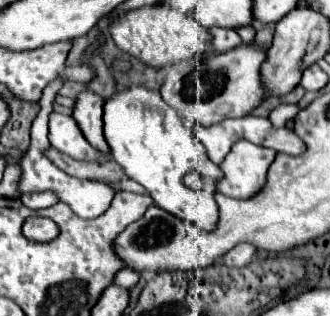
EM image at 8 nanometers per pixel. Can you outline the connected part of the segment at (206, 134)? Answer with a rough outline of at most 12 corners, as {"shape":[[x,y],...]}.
{"shape":[[258,116],[194,126],[212,162],[246,138],[274,152],[300,156],[306,144],[292,128]]}

